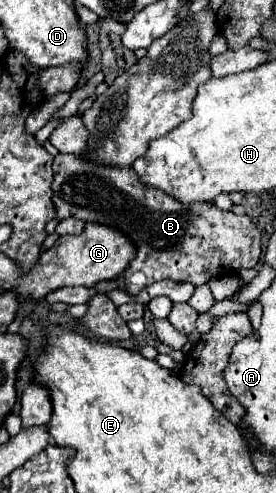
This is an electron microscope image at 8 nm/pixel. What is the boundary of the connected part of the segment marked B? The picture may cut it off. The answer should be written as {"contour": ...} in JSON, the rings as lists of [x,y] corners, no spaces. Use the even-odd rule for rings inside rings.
{"contour":[[[58,154],[54,158],[54,182],[52,182],[52,202],[56,220],[62,218],[80,218],[88,222],[100,222],[122,230],[126,236],[132,238],[136,244],[136,258],[134,264],[124,270],[124,282],[128,294],[138,294],[146,286],[158,280],[176,280],[176,282],[190,282],[194,286],[206,284],[212,276],[222,274],[236,274],[242,268],[254,268],[260,260],[260,230],[248,216],[238,216],[228,210],[220,210],[210,202],[204,204],[190,204],[184,206],[176,198],[162,194],[162,190],[154,190],[152,186],[144,186],[138,174],[132,168],[108,168],[108,166],[94,166],[82,162],[74,154]]]}

